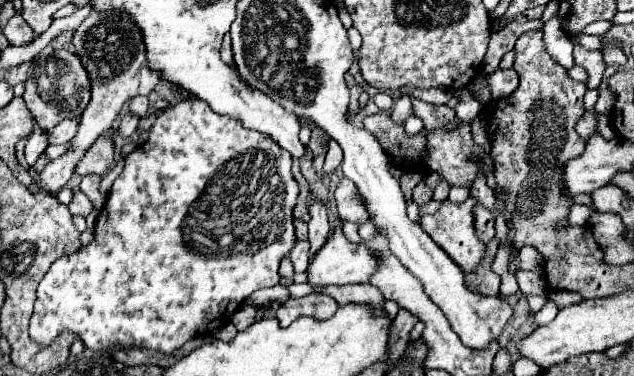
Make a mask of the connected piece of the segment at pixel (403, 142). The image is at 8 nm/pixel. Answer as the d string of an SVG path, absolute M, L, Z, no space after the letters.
M376 113L364 119L364 127L378 139L382 147L392 157L424 157L426 151L426 135L420 131L414 137L408 137L404 127L394 123L390 113Z

